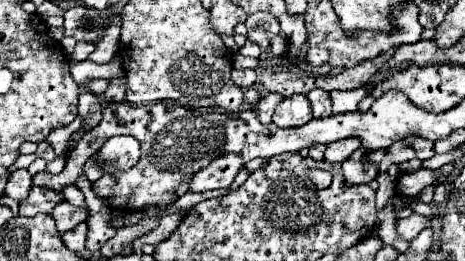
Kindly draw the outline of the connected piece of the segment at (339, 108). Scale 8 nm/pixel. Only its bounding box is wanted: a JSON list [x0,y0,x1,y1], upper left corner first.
[330,86,370,114]

